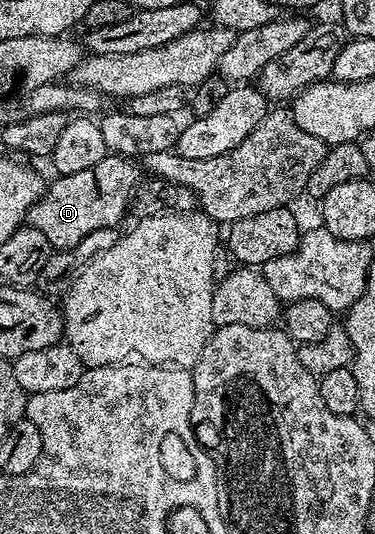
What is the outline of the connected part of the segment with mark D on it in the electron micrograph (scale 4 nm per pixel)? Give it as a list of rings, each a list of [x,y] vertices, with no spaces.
[[[109,155],[101,159],[97,167],[89,167],[89,171],[59,175],[54,179],[52,185],[50,182],[44,188],[37,203],[29,207],[26,224],[41,231],[41,235],[49,239],[52,250],[58,251],[77,247],[85,235],[101,231],[101,227],[116,228],[120,224],[118,221],[128,216],[131,196],[141,180],[141,169],[134,160]]]

